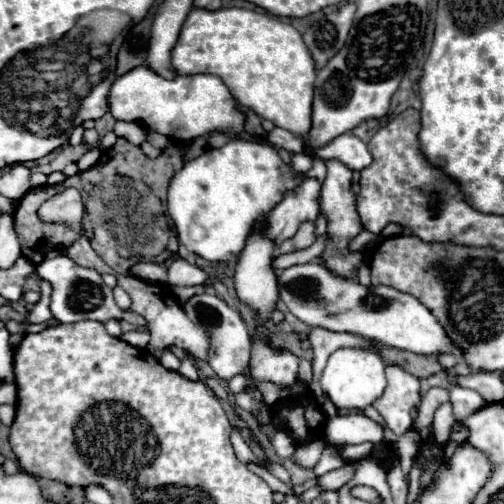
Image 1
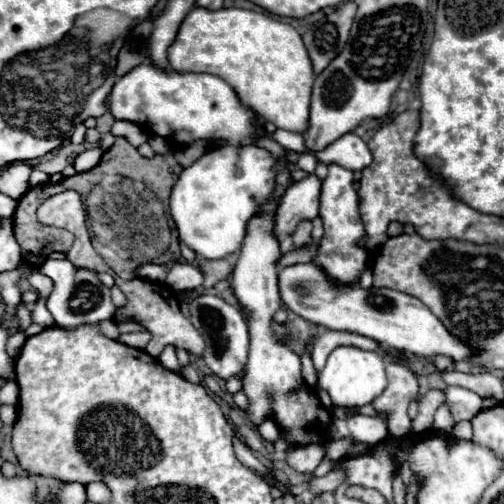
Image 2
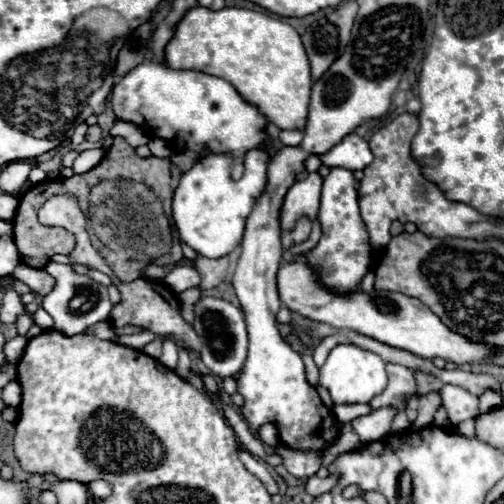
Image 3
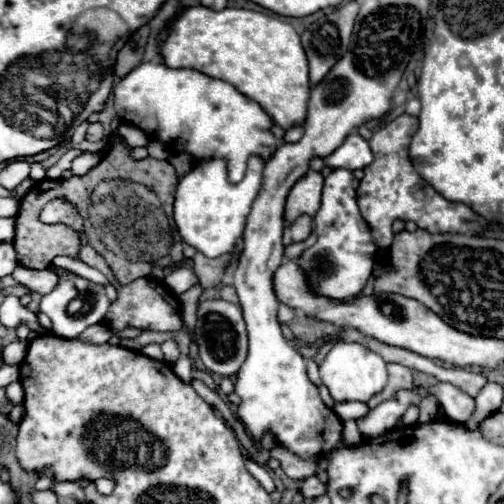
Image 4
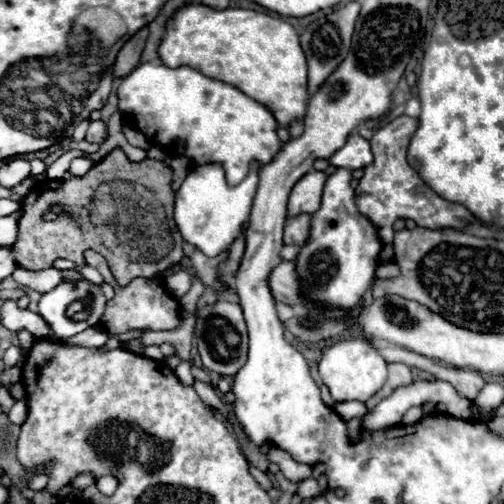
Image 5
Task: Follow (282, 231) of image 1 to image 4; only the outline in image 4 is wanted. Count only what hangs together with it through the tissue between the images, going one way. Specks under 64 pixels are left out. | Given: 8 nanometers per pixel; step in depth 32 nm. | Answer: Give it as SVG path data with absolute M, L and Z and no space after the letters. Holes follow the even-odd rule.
M310 170L306 176L302 176L290 190L286 198L284 218L286 222L292 222L300 214L314 216L320 208L320 194L322 194L324 176L320 172Z

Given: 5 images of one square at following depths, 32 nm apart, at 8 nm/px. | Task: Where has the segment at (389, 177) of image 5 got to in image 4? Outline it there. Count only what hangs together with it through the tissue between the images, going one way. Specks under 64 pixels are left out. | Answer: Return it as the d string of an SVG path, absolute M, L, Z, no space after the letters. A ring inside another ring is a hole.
M402 114L384 128L380 128L370 138L370 148L376 150L376 158L370 166L364 168L364 178L356 190L356 200L364 220L372 226L372 236L380 248L388 248L392 244L392 222L394 220L412 220L418 228L428 232L476 232L488 226L484 218L474 214L468 206L450 202L438 194L436 190L420 178L408 158L410 138L418 128L418 118Z

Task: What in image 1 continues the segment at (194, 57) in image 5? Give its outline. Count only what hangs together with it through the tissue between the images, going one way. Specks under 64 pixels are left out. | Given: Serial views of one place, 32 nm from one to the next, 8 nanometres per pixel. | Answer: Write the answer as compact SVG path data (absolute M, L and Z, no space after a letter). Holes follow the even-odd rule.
M194 8L188 14L186 22L182 24L178 42L172 48L172 68L178 74L204 72L204 74L220 76L240 106L254 110L260 118L274 122L274 126L278 128L302 136L312 126L310 108L312 108L312 92L316 78L312 56L300 32L292 24L284 24L268 14L258 14L254 10L244 10L244 8L220 8L214 12L204 8Z

